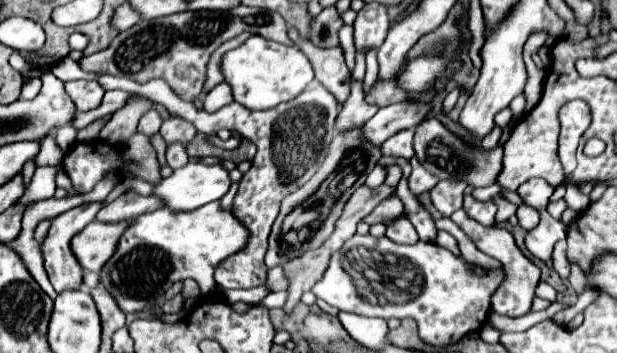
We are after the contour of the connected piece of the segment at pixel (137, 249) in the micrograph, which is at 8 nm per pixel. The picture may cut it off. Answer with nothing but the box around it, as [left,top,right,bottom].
[100,202,246,314]

